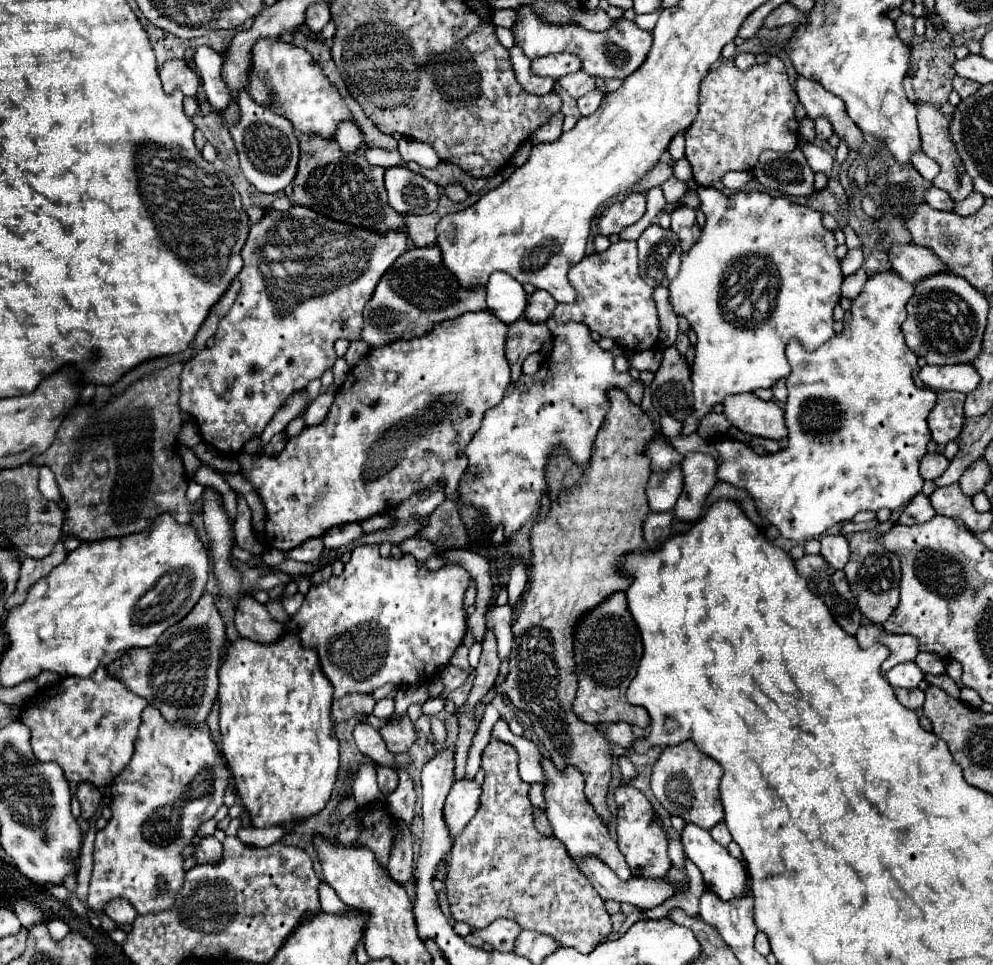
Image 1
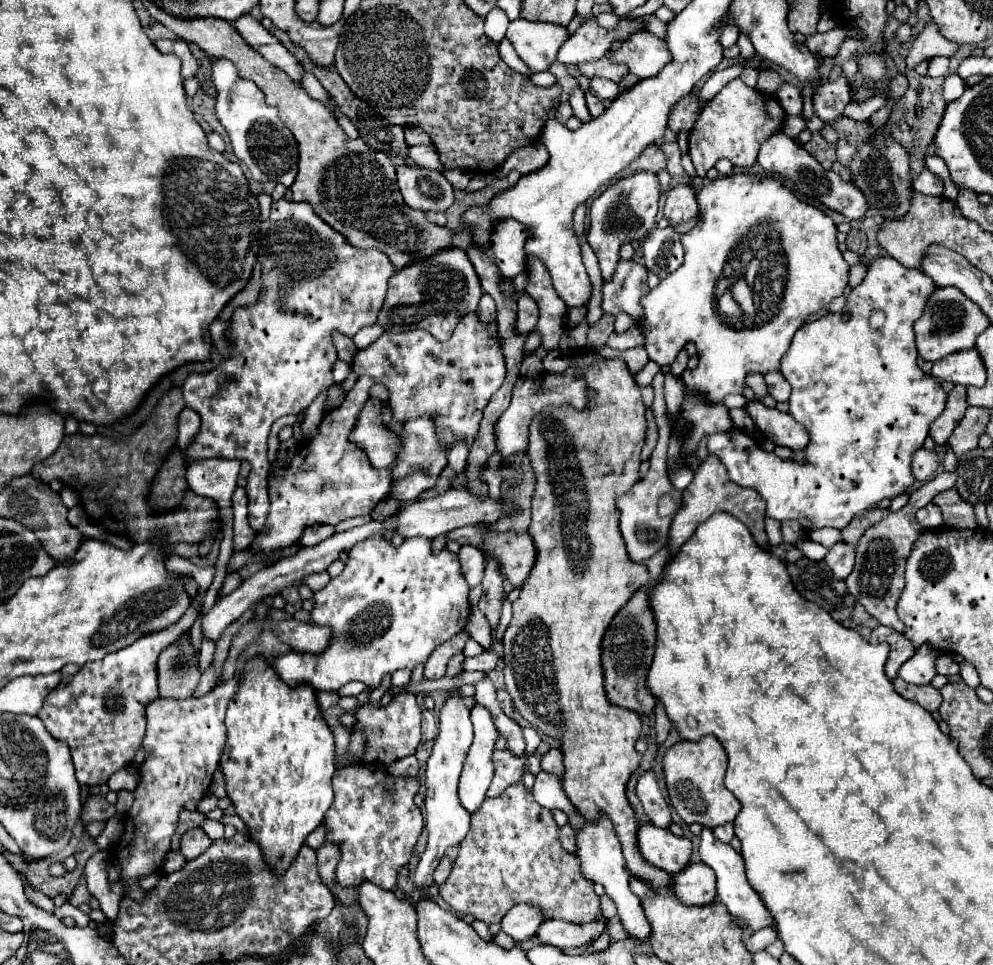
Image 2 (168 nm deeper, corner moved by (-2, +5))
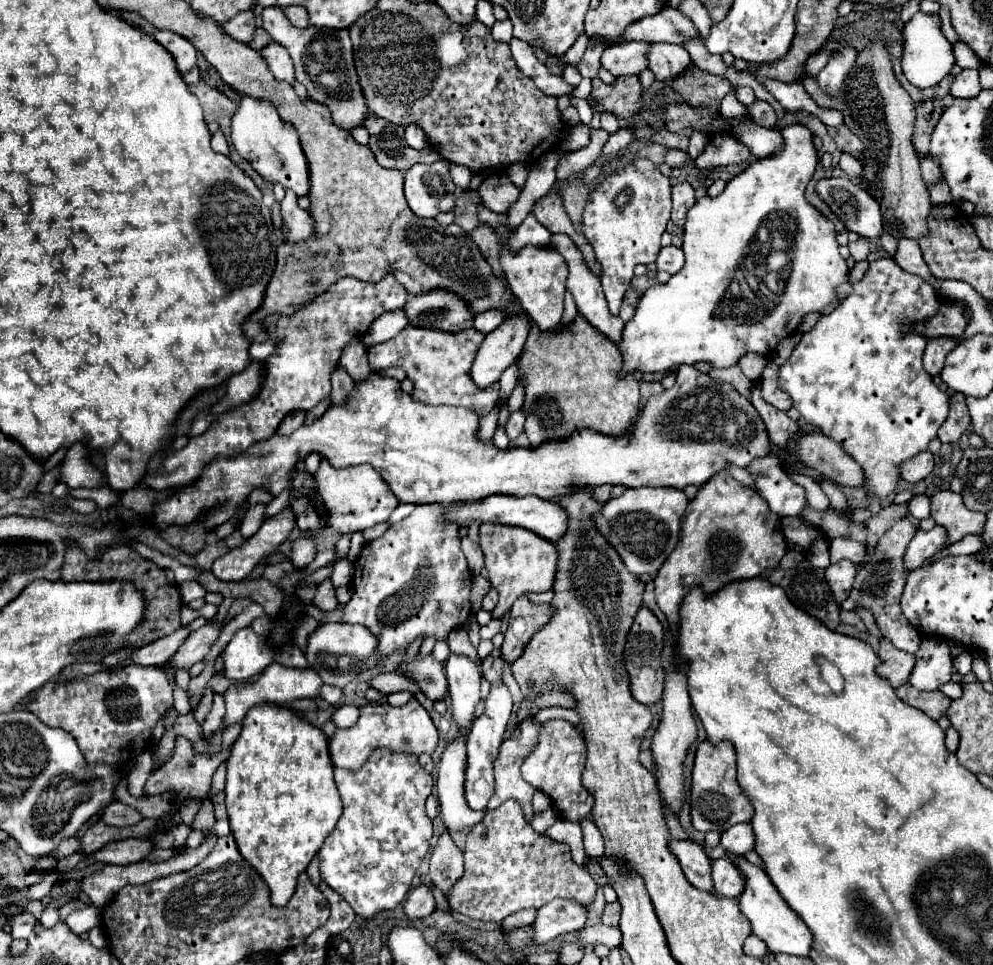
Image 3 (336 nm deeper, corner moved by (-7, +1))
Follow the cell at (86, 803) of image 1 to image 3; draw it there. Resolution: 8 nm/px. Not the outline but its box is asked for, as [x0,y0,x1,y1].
[103,802,143,828]

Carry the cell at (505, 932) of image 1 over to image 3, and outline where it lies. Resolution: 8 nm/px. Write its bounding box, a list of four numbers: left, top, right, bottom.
[533,898,589,944]

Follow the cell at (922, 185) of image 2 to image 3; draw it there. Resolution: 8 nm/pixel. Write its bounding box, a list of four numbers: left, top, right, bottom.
[921,156,943,184]

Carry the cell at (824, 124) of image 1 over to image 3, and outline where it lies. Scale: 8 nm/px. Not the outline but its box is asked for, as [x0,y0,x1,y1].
[817,42,857,94]

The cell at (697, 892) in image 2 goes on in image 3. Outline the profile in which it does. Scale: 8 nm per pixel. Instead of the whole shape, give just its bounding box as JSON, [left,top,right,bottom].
[713,854,745,898]

